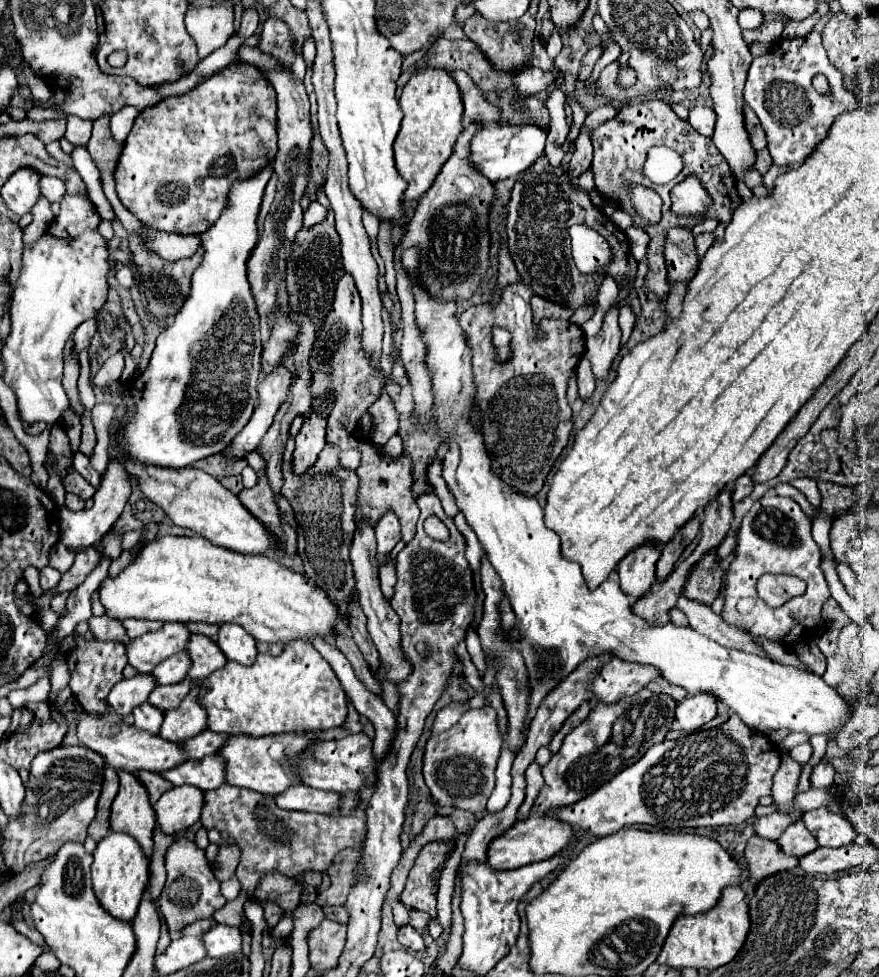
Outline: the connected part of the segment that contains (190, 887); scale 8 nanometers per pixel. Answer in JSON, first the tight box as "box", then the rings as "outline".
{"box":[159,836,225,938],"outline":[[[175,836],[175,842],[165,852],[165,868],[167,868],[167,882],[163,894],[159,898],[159,910],[165,916],[169,936],[179,938],[181,930],[201,918],[211,918],[215,910],[225,904],[223,894],[219,892],[219,882],[215,880],[205,850],[197,848],[197,844],[185,836]]]}

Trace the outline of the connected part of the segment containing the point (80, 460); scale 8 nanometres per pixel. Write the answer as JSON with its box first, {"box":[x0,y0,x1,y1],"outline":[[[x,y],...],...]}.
{"box":[75,452,99,488],"outline":[[[77,452],[75,454],[75,470],[91,484],[91,486],[95,486],[97,488],[97,484],[99,484],[99,476],[95,476],[95,470],[93,470],[93,466],[89,464],[89,458],[87,456],[83,456],[81,452]]]}

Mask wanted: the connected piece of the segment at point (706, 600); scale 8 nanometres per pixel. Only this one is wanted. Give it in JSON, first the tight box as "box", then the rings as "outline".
{"box":[685,552,725,606],"outline":[[[715,552],[705,554],[703,560],[693,568],[687,586],[685,586],[685,596],[689,600],[697,600],[701,604],[711,606],[713,600],[719,596],[719,590],[725,582],[725,572],[717,564]]]}

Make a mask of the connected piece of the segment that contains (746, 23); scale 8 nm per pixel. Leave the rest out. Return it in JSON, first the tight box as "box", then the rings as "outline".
{"box":[739,8,765,30],"outline":[[[747,8],[747,10],[741,10],[739,12],[739,26],[743,30],[747,30],[747,28],[759,28],[763,24],[763,18],[765,18],[763,12]]]}

